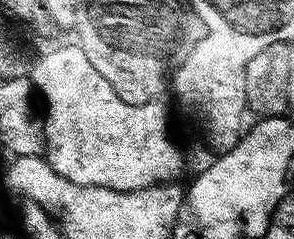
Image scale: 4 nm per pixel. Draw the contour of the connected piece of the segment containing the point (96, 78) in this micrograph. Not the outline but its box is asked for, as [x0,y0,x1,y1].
[29,44,183,193]

